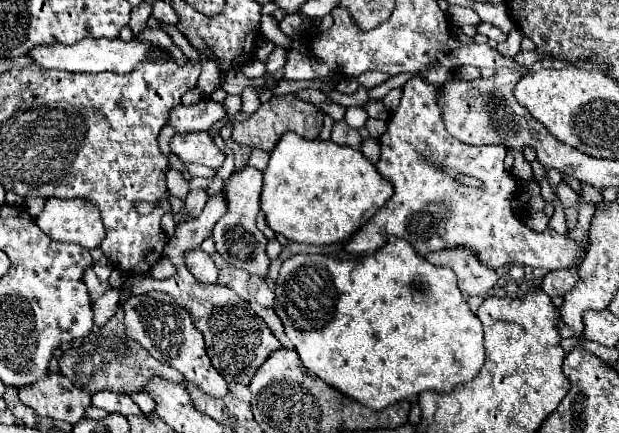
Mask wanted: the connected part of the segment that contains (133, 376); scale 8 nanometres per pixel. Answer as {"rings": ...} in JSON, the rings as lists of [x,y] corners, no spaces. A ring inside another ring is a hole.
{"rings":[[[117,307],[115,315],[103,325],[103,329],[99,331],[99,343],[65,351],[63,357],[59,359],[59,367],[61,373],[73,381],[73,385],[89,391],[91,395],[105,389],[115,393],[139,393],[155,377],[173,383],[185,383],[185,379],[181,377],[181,373],[177,373],[177,369],[169,369],[169,365],[157,361],[147,349],[137,345],[137,341],[125,337],[123,307]]]}

